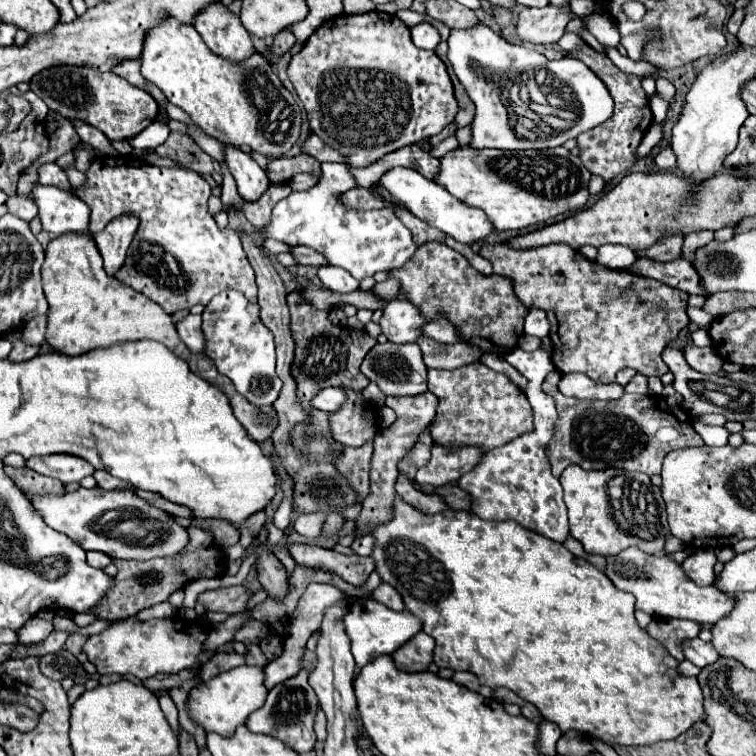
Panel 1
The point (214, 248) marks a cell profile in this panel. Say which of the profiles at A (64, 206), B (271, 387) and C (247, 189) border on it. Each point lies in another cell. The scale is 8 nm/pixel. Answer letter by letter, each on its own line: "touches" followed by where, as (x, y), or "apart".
A: touches (87, 206)
B: touches (235, 290)
C: apart

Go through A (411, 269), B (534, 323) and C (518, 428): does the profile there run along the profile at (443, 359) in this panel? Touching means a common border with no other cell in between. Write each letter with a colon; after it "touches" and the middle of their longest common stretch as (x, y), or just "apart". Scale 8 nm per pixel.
A: touches (472, 346)
B: apart
C: touches (454, 368)

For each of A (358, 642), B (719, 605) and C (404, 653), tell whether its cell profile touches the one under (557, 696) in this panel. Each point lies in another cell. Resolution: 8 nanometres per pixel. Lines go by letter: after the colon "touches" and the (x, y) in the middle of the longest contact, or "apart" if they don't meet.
A: touches (416, 617)
B: touches (621, 589)
C: touches (434, 642)

